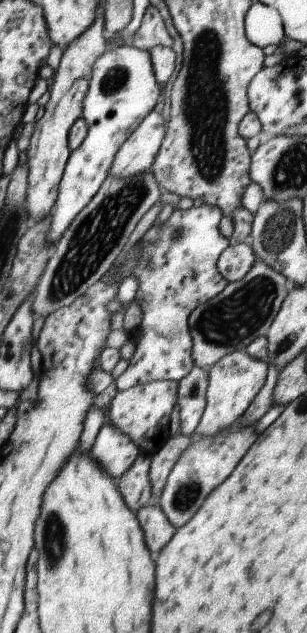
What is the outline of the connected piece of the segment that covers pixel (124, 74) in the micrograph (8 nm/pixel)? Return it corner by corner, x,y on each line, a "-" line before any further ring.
124,45
115,49
106,49
93,68
87,86
87,94
81,102
81,118
87,124
87,134
83,142
70,151
58,186
57,198
50,210
47,242
55,246
61,234
65,232
71,219
93,198
99,186
109,174
115,152
136,126
153,111
159,96
148,51

